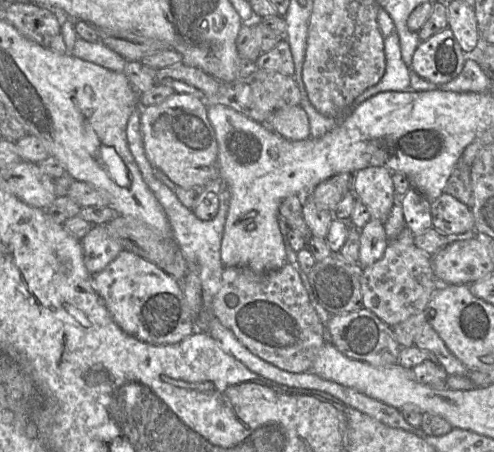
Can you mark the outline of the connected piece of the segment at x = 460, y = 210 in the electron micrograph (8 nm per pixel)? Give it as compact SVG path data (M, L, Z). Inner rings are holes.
M445 192L431 201L431 215L432 227L445 235L475 231L470 208Z

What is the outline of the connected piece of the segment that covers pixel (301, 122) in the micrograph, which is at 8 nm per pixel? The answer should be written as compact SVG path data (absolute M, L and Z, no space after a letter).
M301 105L277 110L266 125L278 135L291 141L301 141L310 137L309 118Z

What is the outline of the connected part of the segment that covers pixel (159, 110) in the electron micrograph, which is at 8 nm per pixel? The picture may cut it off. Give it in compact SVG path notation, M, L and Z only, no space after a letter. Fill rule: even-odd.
M174 93L160 104L141 107L141 133L145 153L152 167L156 167L177 186L193 188L215 184L218 175L218 144L207 116L205 100L188 93Z

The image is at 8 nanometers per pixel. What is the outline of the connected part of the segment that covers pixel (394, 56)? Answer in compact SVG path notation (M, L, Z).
M394 31L384 39L386 69L381 80L361 93L354 101L353 107L362 104L381 92L404 92L410 89L410 68L401 55L398 34Z

